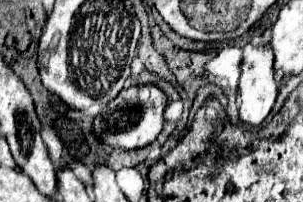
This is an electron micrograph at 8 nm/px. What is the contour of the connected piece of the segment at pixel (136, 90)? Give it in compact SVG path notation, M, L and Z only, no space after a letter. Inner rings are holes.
M132 86L128 90L120 90L120 94L108 104L108 108L98 114L94 118L94 124L92 124L92 132L94 136L98 138L100 144L106 144L110 148L120 148L120 150L136 150L136 148L144 148L148 144L152 144L156 140L156 136L160 134L162 126L164 126L164 120L162 120L162 114L164 114L164 108L166 108L166 96L160 88L156 86Z

